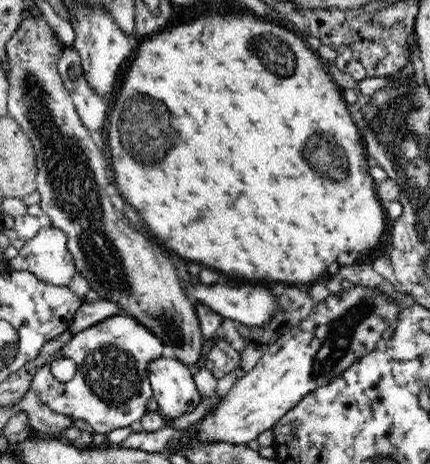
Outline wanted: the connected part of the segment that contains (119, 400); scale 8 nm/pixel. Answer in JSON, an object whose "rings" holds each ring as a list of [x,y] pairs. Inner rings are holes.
{"rings":[[[122,313],[112,315],[94,327],[74,333],[72,339],[38,369],[31,389],[52,411],[86,421],[95,433],[107,435],[140,421],[148,412],[148,400],[153,397],[148,363],[164,356],[162,349],[162,340],[138,320]],[[60,358],[76,362],[76,375],[66,383],[54,379],[50,372],[50,363]]]}

